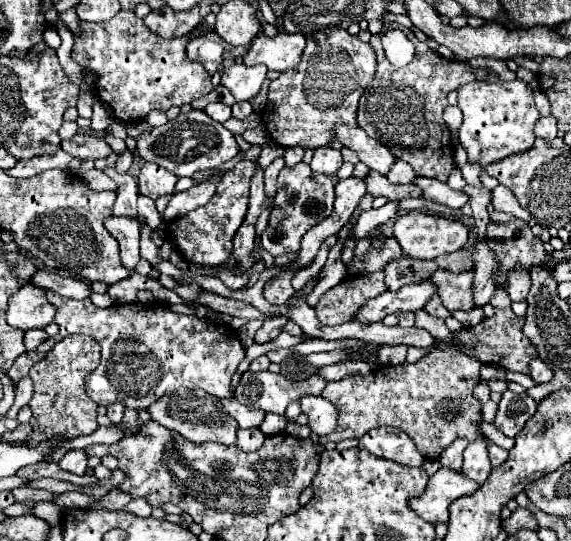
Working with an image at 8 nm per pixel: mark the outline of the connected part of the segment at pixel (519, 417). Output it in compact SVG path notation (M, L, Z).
M506 391L502 395L502 401L498 403L498 413L494 425L506 435L506 437L516 437L526 421L534 415L536 411L536 401L528 397L526 393L516 395L512 391Z

